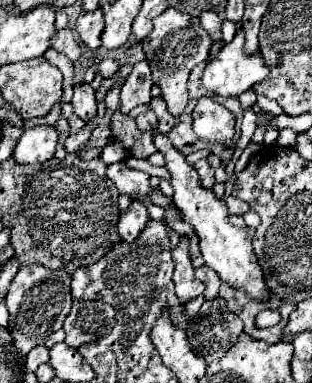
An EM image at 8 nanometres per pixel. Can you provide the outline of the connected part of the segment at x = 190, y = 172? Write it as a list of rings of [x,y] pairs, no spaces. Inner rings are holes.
[[[155,131],[153,135],[155,147],[157,151],[165,157],[165,169],[169,171],[169,183],[173,185],[173,203],[181,213],[181,219],[189,225],[193,225],[197,237],[199,237],[199,245],[201,245],[201,253],[205,259],[205,265],[215,269],[217,275],[221,277],[223,283],[233,285],[235,289],[243,289],[249,297],[265,301],[269,295],[269,289],[265,285],[261,267],[257,263],[251,239],[255,235],[255,229],[247,227],[243,217],[231,215],[227,211],[227,205],[223,199],[217,199],[213,189],[205,189],[199,181],[199,175],[195,171],[193,165],[189,165],[185,161],[185,155],[181,151],[175,151],[173,143]]]

